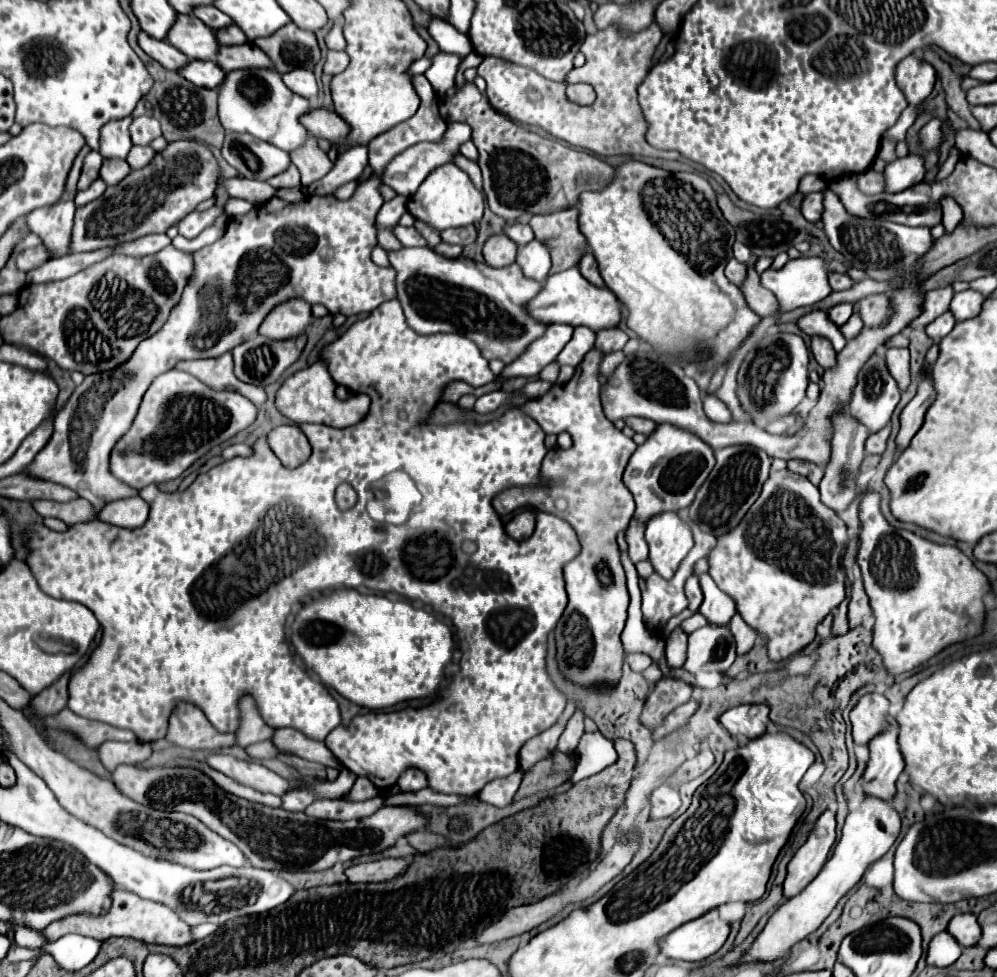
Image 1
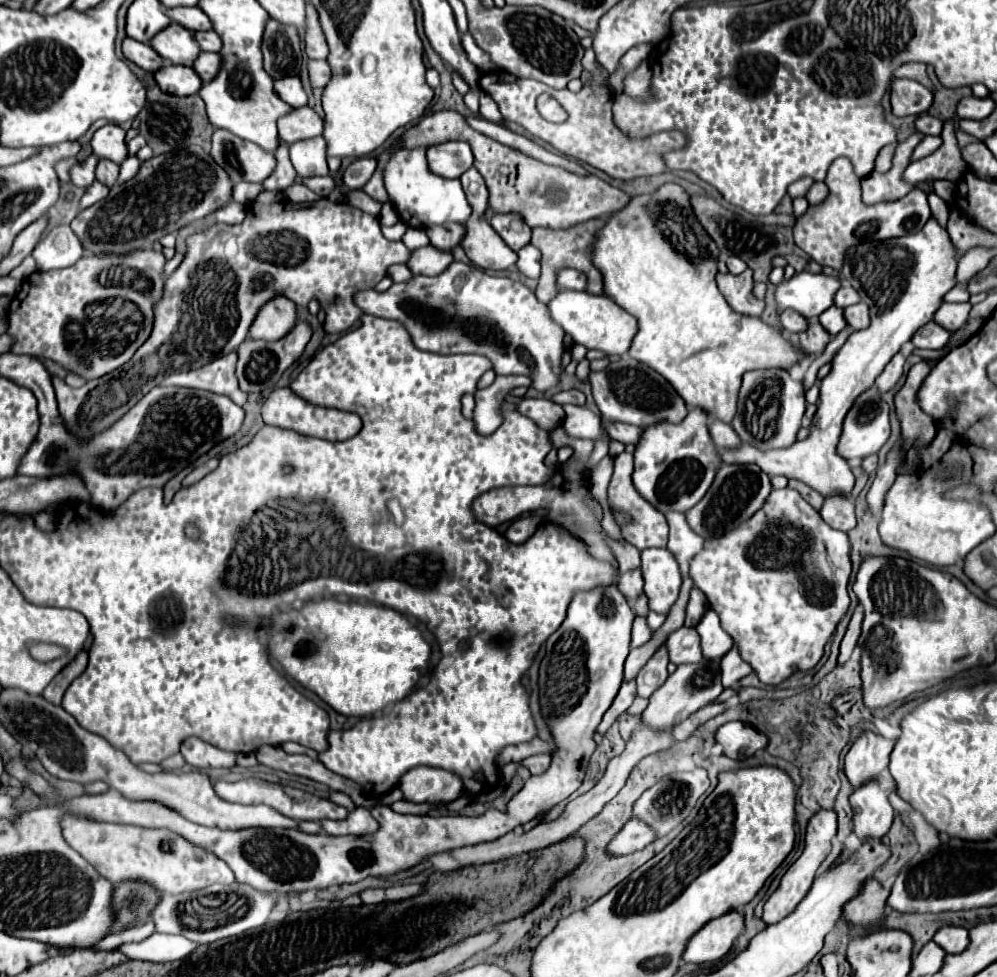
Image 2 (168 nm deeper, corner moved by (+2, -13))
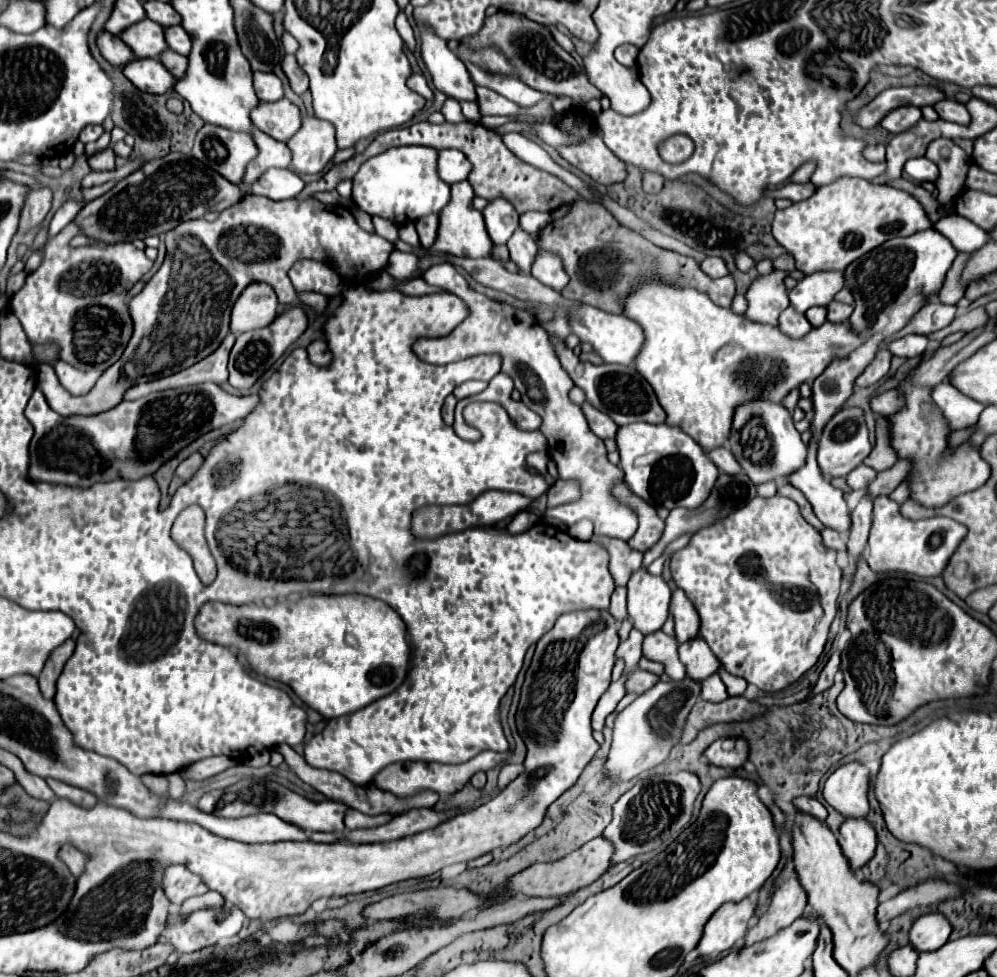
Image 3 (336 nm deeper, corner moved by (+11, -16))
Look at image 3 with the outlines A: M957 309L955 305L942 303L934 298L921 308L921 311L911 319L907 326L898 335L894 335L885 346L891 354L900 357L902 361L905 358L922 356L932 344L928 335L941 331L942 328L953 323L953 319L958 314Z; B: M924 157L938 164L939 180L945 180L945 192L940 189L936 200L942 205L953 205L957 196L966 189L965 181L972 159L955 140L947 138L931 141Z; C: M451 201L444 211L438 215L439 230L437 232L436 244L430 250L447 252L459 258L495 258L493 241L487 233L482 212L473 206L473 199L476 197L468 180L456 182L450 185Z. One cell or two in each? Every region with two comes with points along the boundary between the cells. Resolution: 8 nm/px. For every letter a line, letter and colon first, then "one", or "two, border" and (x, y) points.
A: two, border (927, 336), (920, 333), (906, 333), (891, 340)
B: one
C: one

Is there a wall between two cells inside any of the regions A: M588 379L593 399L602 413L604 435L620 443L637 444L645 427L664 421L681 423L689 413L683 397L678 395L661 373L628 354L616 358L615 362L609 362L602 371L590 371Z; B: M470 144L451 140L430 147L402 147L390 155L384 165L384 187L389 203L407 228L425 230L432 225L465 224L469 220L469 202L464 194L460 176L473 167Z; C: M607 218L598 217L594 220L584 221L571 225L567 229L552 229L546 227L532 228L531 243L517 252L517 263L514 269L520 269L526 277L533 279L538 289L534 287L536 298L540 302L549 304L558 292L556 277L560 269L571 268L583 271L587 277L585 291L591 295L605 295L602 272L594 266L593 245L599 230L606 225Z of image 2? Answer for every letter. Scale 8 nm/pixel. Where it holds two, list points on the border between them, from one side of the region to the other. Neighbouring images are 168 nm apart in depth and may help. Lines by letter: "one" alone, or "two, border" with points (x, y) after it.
A: two, border (603, 422), (627, 422), (635, 424), (642, 429)
B: two, border (427, 147), (426, 164), (428, 167), (439, 176), (458, 178)
C: two, border (531, 241), (540, 252), (540, 273), (535, 282)

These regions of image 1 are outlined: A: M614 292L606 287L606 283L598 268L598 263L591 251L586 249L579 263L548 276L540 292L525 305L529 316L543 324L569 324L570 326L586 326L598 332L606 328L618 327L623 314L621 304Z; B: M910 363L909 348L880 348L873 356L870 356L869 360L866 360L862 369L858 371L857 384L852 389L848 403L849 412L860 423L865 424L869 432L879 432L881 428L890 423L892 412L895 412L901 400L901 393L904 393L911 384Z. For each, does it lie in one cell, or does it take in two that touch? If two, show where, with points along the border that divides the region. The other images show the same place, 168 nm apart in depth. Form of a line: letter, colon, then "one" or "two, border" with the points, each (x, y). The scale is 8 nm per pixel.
A: two, border (579, 263), (578, 269), (586, 279), (596, 286), (605, 287)
B: two, border (884, 349), (887, 369), (901, 392)

